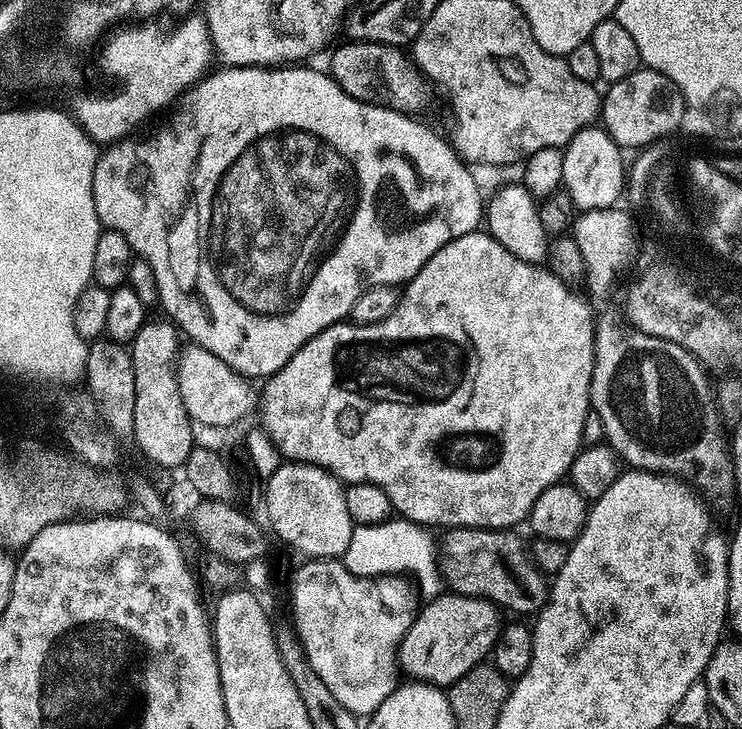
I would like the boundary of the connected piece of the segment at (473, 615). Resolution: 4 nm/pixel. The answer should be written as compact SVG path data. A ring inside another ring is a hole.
M433 595L429 599L433 600L425 608L423 605L417 611L410 630L406 630L406 634L400 643L398 668L403 675L404 672L408 675L405 677L411 678L413 681L437 686L451 686L472 668L476 668L479 664L483 664L489 659L492 648L496 644L496 639L500 637L502 627L500 615L502 615L502 612L491 600L481 600L478 596L440 595Z

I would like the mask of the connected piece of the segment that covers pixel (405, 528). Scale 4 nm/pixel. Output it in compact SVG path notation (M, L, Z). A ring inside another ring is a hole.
M390 518L374 526L357 524L350 534L350 546L346 546L342 563L346 566L346 570L350 570L350 574L355 576L375 578L411 574L418 581L421 593L435 593L439 589L436 587L441 587L442 577L438 571L438 548L434 540L428 537L428 532L427 527L413 524L412 521L403 518Z

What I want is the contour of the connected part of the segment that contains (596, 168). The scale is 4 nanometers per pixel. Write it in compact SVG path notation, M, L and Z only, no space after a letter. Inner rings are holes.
M603 127L584 128L568 144L565 144L562 158L562 188L573 209L581 213L610 208L617 203L624 188L626 164L620 158L621 149L612 141Z

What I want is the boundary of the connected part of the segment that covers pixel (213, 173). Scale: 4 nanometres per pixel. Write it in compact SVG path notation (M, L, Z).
M224 66L221 67L221 72L209 71L207 75L197 80L187 92L175 101L174 107L176 106L176 109L168 116L168 128L160 128L157 132L142 137L141 140L123 138L107 145L97 155L96 165L94 166L94 182L92 183L94 210L98 214L101 225L109 232L122 234L122 238L126 238L126 242L132 247L133 253L149 264L157 283L159 307L164 307L164 312L168 315L165 317L175 324L185 337L188 335L187 339L191 343L210 350L210 354L214 354L214 358L222 358L222 362L226 362L226 366L230 366L233 372L245 378L253 378L252 376L267 378L274 375L278 370L282 370L282 366L286 366L286 362L290 362L290 358L307 340L314 338L330 325L341 323L351 313L354 302L357 300L358 294L362 294L362 290L370 290L370 286L386 286L387 284L403 286L407 284L408 281L416 277L418 270L422 270L422 266L426 266L426 262L430 262L430 258L434 258L434 254L438 254L438 250L442 250L442 246L477 231L482 224L482 195L478 186L474 184L474 179L471 178L469 165L456 155L456 149L445 137L443 140L434 129L419 124L419 119L413 118L411 115L404 115L380 105L356 101L350 94L346 94L346 91L342 90L342 86L336 84L336 81L327 71L319 72L316 68L304 67L308 66L253 66L250 68Z

